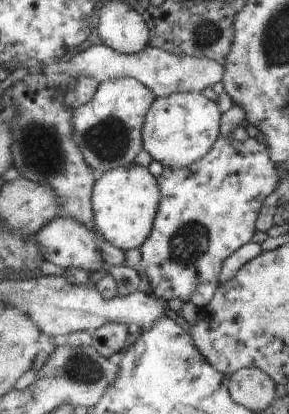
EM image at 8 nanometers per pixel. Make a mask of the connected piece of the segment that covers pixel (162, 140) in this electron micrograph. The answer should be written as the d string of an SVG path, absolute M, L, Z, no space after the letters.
M175 92L158 96L147 113L143 127L144 149L164 167L186 168L204 158L217 141L219 109L200 92Z

